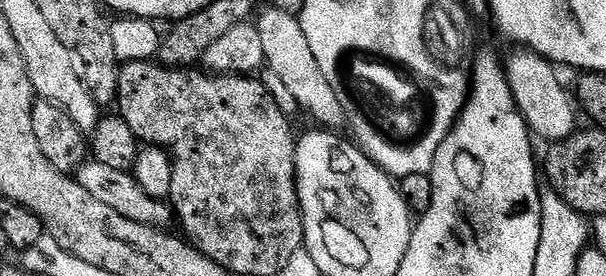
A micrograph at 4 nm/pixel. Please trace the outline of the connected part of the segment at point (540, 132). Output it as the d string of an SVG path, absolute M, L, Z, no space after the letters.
M520 48L519 53L512 55L505 61L507 82L513 91L513 99L519 108L519 114L525 119L528 129L536 138L539 137L546 143L564 141L565 138L576 132L575 113L577 105L572 94L563 90L559 82L556 66L546 61L544 57L538 57L530 49Z

